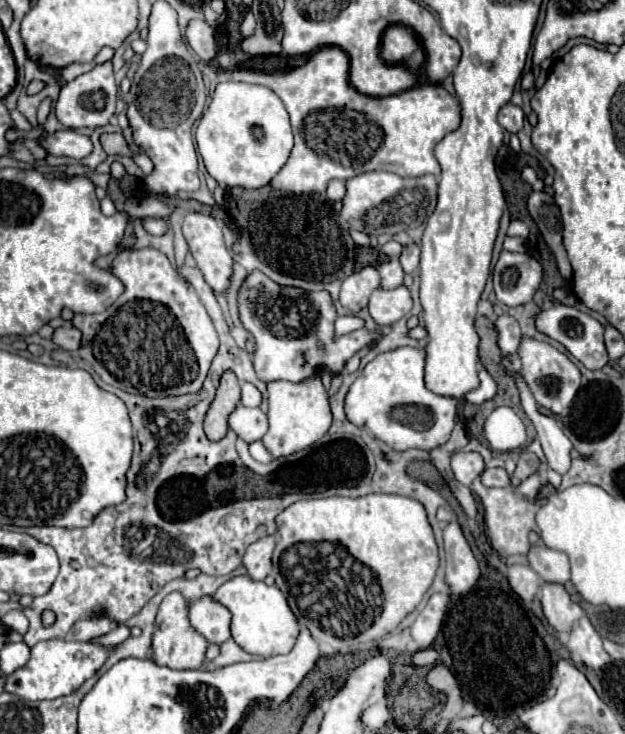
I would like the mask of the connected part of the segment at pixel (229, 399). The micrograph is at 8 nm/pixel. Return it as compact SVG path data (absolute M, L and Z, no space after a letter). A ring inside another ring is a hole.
M225 371L221 375L221 385L217 387L215 399L205 417L205 433L211 441L219 441L225 437L229 429L227 419L233 413L233 407L237 407L239 399L241 399L241 385L233 371Z

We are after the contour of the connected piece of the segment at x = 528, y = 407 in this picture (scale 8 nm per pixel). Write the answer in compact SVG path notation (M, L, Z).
M517 377L515 383L521 393L521 405L537 429L537 437L539 437L545 457L547 457L547 465L553 471L557 471L559 475L565 475L571 467L571 457L569 457L571 449L573 449L571 441L565 437L563 429L559 427L559 423L553 417L541 415L537 411L537 403L535 403L533 395L529 395L529 387L525 387L525 381L521 377Z

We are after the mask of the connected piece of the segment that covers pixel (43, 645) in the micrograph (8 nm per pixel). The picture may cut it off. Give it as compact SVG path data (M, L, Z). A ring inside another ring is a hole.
M63 639L41 641L35 647L31 647L31 659L27 661L27 665L19 667L7 679L5 691L15 693L29 701L57 699L63 695L71 695L103 667L109 653L111 653L111 649L107 649L99 643L79 643L79 641L63 641Z

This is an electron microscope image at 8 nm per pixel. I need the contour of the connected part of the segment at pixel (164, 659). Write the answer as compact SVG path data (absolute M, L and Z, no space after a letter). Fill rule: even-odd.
M169 593L157 611L157 629L153 635L153 661L171 669L201 669L203 661L205 661L205 651L207 651L207 639L197 633L191 623L189 623L189 615L187 615L187 601L181 593Z

